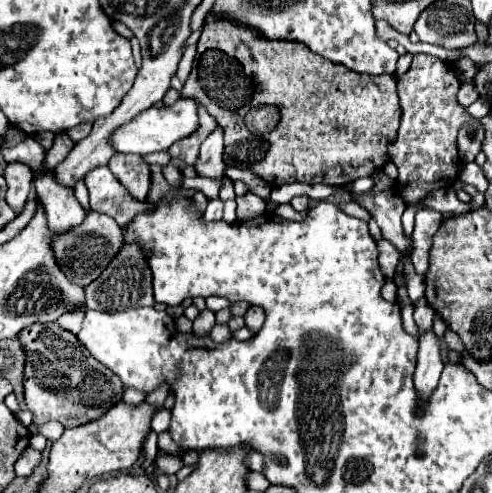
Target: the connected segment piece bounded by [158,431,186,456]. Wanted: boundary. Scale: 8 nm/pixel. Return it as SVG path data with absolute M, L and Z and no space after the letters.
M168 431L158 434L158 448L164 450L167 454L178 454L182 456L186 450L180 448L171 438Z

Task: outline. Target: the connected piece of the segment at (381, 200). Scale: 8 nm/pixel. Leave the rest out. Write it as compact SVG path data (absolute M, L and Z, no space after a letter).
M386 190L374 196L368 196L366 192L358 194L358 204L364 206L374 216L374 220L382 228L382 236L390 240L402 254L414 250L412 238L404 234L402 224L400 224L400 216L406 204L402 202L398 190Z

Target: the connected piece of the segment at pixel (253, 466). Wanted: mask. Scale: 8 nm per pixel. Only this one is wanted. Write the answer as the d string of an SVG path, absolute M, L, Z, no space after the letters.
M251 451L246 457L246 466L254 472L264 472L264 456L260 452Z

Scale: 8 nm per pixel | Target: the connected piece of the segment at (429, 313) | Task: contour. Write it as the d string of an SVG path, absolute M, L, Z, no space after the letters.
M420 298L414 304L414 320L416 320L418 328L420 328L420 334L426 332L428 328L432 328L432 318L434 318L432 306L426 302L426 298Z

